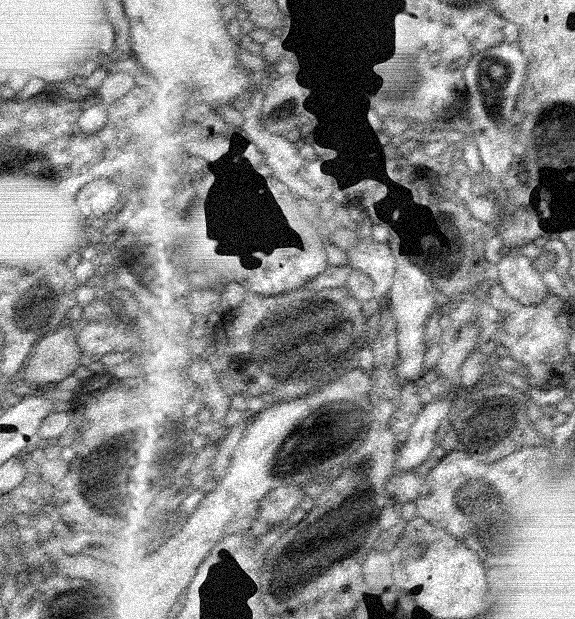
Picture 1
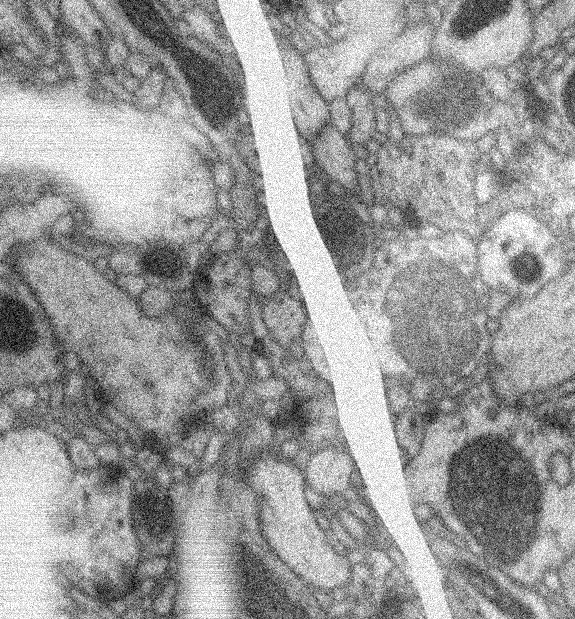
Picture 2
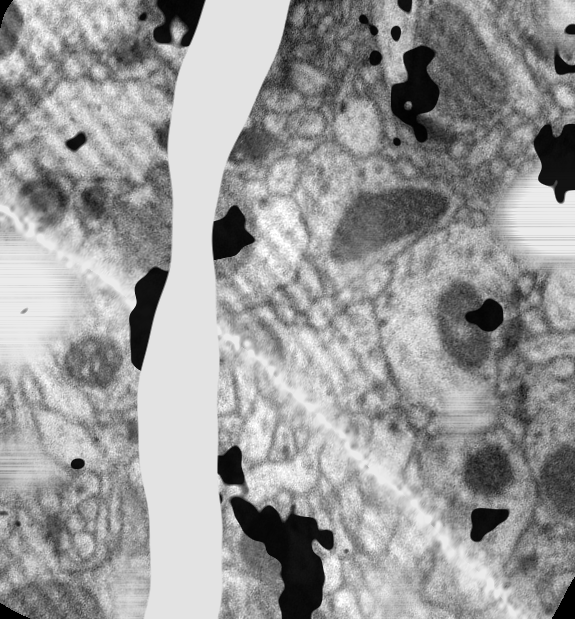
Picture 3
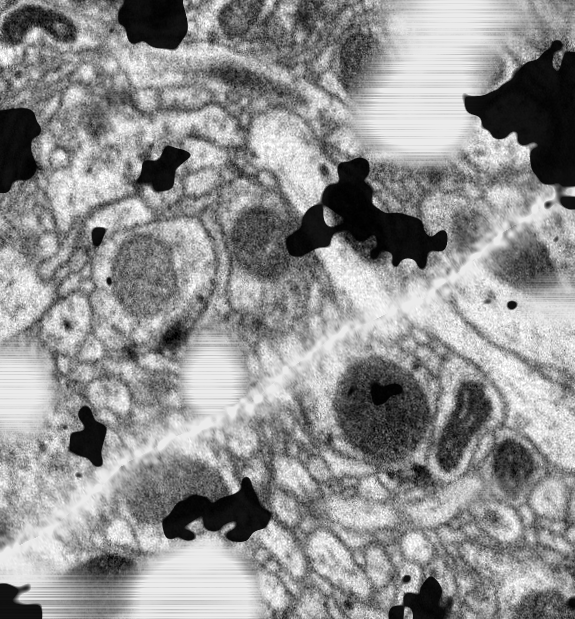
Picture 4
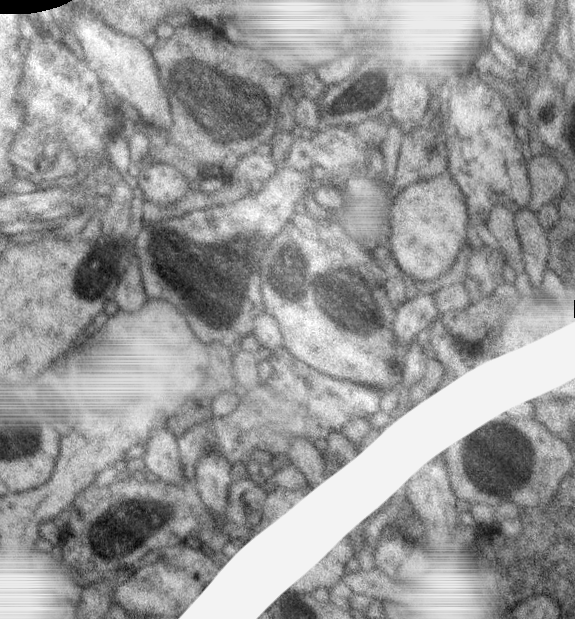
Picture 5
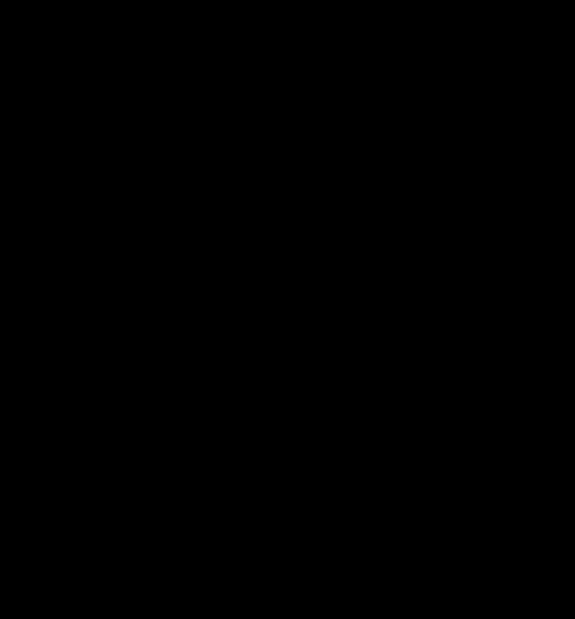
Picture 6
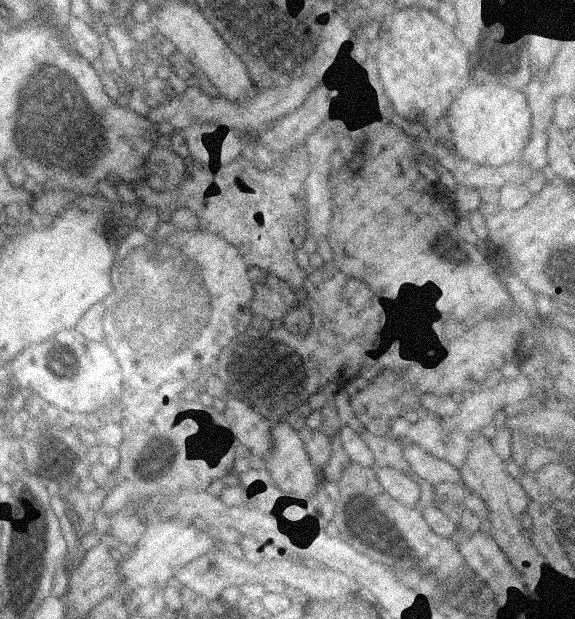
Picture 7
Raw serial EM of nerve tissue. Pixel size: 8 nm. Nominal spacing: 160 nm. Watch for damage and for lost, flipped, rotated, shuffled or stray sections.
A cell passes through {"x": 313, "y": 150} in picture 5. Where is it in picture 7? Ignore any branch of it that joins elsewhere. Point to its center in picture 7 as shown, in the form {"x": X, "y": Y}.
{"x": 419, "y": 65}

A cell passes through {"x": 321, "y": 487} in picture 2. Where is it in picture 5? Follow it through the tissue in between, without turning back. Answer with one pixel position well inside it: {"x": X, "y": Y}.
{"x": 161, "y": 185}

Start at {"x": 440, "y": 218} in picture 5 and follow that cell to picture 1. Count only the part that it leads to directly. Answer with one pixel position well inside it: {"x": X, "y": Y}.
{"x": 448, "y": 583}

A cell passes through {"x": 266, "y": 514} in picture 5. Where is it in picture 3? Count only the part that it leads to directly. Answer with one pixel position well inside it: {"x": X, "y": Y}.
{"x": 299, "y": 474}

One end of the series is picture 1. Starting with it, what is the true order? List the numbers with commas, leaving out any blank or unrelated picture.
1, 4, 2, 7, 3, 5

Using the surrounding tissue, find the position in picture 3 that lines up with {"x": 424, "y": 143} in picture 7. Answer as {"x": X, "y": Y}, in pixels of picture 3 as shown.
{"x": 533, "y": 269}

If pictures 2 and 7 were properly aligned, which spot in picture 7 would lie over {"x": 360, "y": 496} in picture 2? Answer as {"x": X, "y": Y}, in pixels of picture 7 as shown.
{"x": 181, "y": 131}

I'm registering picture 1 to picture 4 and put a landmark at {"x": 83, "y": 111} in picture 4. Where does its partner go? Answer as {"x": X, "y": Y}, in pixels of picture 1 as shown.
{"x": 420, "y": 139}

